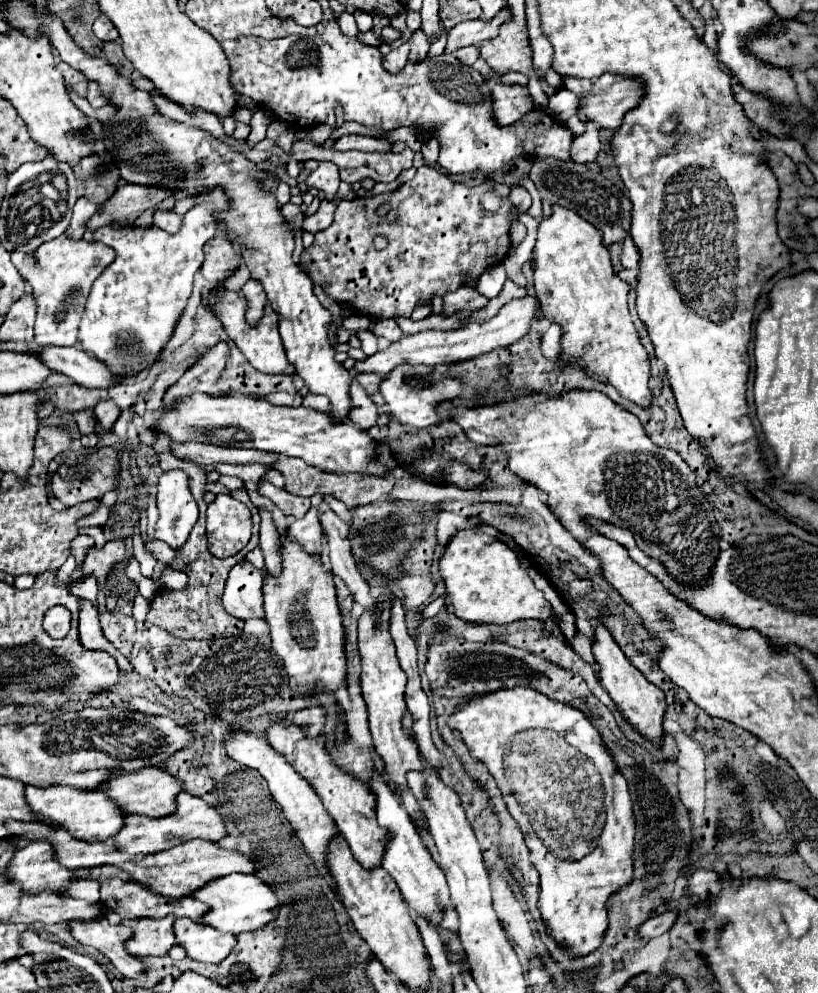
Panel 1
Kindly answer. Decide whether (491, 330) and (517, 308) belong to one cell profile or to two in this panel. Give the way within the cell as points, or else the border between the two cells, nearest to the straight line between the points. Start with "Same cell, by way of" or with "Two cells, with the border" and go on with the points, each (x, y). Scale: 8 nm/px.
Same cell, by way of (503, 322)

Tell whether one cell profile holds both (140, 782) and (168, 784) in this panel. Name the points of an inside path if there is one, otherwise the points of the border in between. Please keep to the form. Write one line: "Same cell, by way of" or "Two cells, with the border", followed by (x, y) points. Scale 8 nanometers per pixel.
Same cell, by way of (154, 775)

